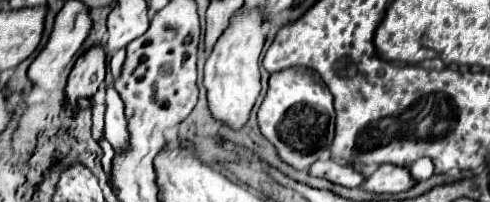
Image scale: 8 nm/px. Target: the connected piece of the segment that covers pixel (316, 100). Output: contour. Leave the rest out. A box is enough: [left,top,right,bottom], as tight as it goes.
[257,67,333,169]

